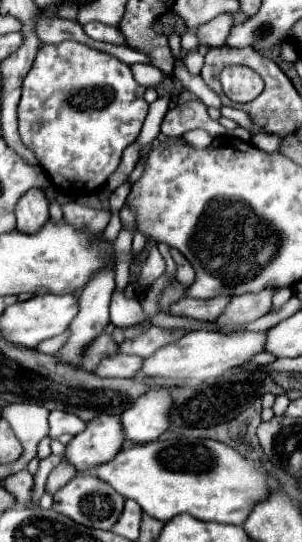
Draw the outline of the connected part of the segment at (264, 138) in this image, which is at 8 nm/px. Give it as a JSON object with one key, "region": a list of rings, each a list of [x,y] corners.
{"region":[[[254,135],[254,137],[252,137],[252,143],[254,143],[258,149],[268,151],[268,153],[276,153],[280,141],[282,141],[280,135]]]}

